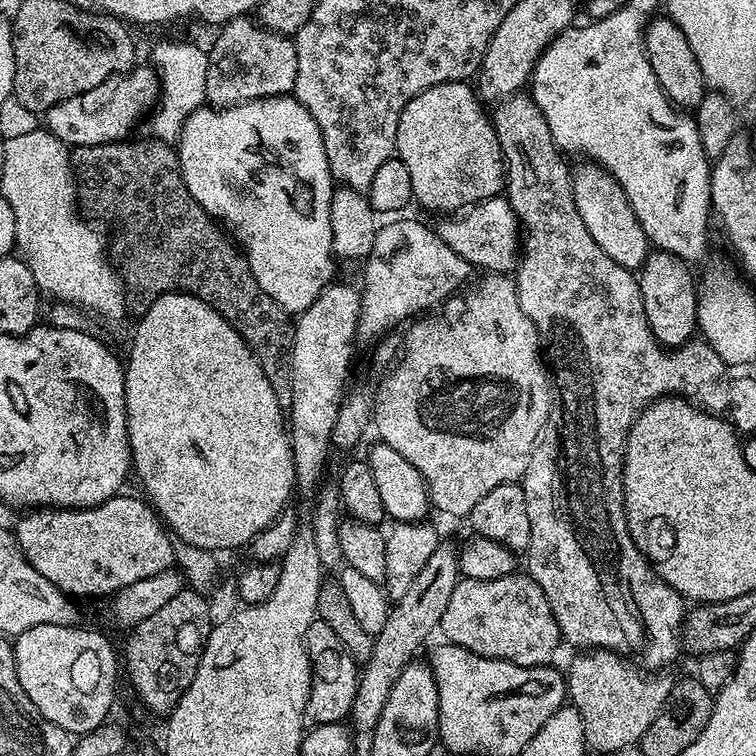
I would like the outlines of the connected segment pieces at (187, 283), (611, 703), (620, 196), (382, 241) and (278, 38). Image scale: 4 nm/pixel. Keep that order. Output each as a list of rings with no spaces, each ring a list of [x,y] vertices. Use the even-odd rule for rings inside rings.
[[[151,139],[150,142],[117,142],[115,144],[99,144],[98,146],[90,146],[89,148],[78,148],[71,153],[74,165],[74,176],[78,181],[78,200],[85,209],[89,208],[95,219],[109,220],[116,227],[116,233],[110,236],[110,259],[120,274],[121,280],[124,282],[126,289],[126,304],[129,309],[132,308],[136,314],[143,314],[148,311],[149,306],[154,303],[162,294],[167,292],[185,292],[191,296],[197,296],[202,302],[206,302],[218,314],[222,314],[222,318],[226,318],[226,322],[231,328],[238,333],[246,342],[246,346],[258,358],[258,362],[262,366],[262,370],[266,374],[266,378],[270,378],[270,386],[274,386],[274,394],[278,398],[280,407],[288,410],[291,406],[291,364],[292,358],[286,358],[286,354],[282,350],[286,350],[286,346],[292,346],[294,320],[289,313],[284,311],[282,306],[278,306],[278,302],[274,302],[274,298],[270,298],[270,294],[266,294],[266,290],[262,290],[262,286],[258,286],[258,278],[254,278],[254,274],[248,265],[248,259],[243,251],[230,239],[229,233],[217,221],[209,216],[206,210],[202,210],[202,206],[198,206],[198,202],[194,202],[194,198],[190,194],[190,190],[186,190],[186,182],[180,173],[180,158],[175,147],[169,143]]]
[[[594,648],[591,650],[581,651],[580,656],[576,656],[569,662],[566,667],[566,692],[570,697],[571,707],[578,710],[578,714],[582,718],[582,726],[584,727],[584,742],[589,749],[592,748],[596,752],[605,752],[611,754],[614,751],[622,750],[623,747],[630,747],[635,745],[642,738],[642,734],[646,734],[646,730],[654,722],[654,718],[658,718],[658,714],[664,711],[666,705],[669,703],[672,690],[674,687],[673,681],[668,681],[664,674],[656,675],[649,674],[647,671],[641,670],[635,663],[629,662],[625,657],[620,656],[616,652],[607,652],[605,648]]]
[[[584,162],[577,172],[575,169],[571,178],[574,206],[578,214],[582,214],[582,222],[586,230],[590,230],[590,238],[602,246],[602,254],[606,254],[606,258],[614,258],[614,262],[623,268],[638,270],[642,267],[650,251],[650,241],[625,198],[622,186],[618,186],[618,182],[605,168],[591,162]]]
[[[404,218],[393,219],[396,220],[393,224],[383,225],[379,229],[373,249],[366,259],[368,273],[364,276],[360,293],[358,336],[361,341],[375,341],[384,334],[379,332],[386,331],[391,324],[419,317],[420,304],[428,308],[424,310],[435,309],[457,290],[465,287],[464,279],[470,273],[470,266],[462,257],[454,254],[454,250],[450,250],[450,246],[438,238],[434,239],[433,229],[431,232],[426,225],[416,220],[400,219]]]
[[[247,15],[235,16],[219,29],[208,52],[206,100],[216,108],[245,104],[248,100],[267,100],[270,96],[287,96],[296,87],[298,54],[293,37],[264,28]]]

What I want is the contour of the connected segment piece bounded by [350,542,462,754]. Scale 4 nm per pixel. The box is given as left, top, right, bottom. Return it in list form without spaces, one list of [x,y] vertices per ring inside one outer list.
[[[441,542],[434,554],[430,554],[426,566],[422,566],[418,578],[414,578],[410,590],[406,590],[406,594],[389,607],[386,626],[382,626],[375,637],[373,653],[363,663],[356,681],[350,724],[354,729],[354,748],[357,753],[367,753],[372,747],[372,731],[376,729],[382,706],[386,706],[386,698],[390,698],[390,690],[398,674],[402,674],[407,664],[413,663],[415,656],[412,655],[423,646],[424,640],[431,638],[432,631],[435,633],[439,629],[442,614],[446,614],[446,605],[450,602],[450,594],[454,594],[454,586],[460,579],[460,553],[457,545]]]

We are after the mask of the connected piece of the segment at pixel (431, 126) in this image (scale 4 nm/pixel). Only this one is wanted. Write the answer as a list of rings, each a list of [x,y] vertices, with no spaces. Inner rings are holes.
[[[463,80],[442,82],[438,86],[430,86],[422,90],[402,110],[402,118],[398,122],[395,155],[410,170],[410,186],[415,203],[440,214],[456,214],[467,210],[473,204],[481,204],[491,196],[499,196],[505,191],[504,155],[492,127],[491,119],[485,114],[477,89]]]

